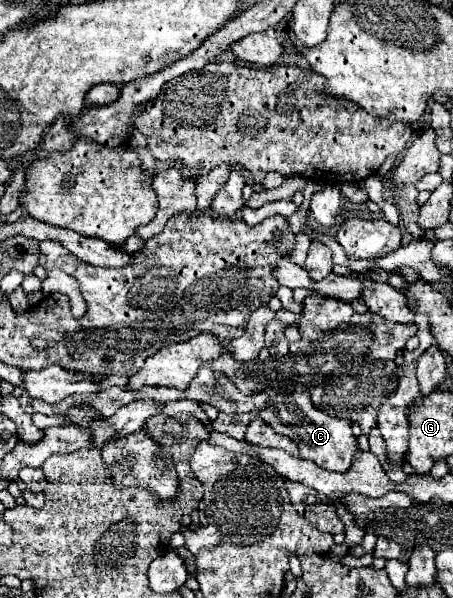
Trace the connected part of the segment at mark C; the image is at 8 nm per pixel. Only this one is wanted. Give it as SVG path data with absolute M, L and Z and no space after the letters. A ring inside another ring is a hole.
M214 372L216 378L216 390L230 402L234 402L236 406L236 414L244 414L244 412L256 412L262 420L266 420L266 424L284 436L290 436L294 442L298 442L302 458L304 460L312 460L318 466L326 468L326 470L336 470L336 472L346 472L352 464L352 456L358 450L358 442L352 436L350 430L350 420L346 418L334 418L328 416L324 412L320 412L312 400L310 400L310 392L278 392L278 390L260 390L260 392L252 392L252 394L244 394L236 388L236 384L220 374Z

